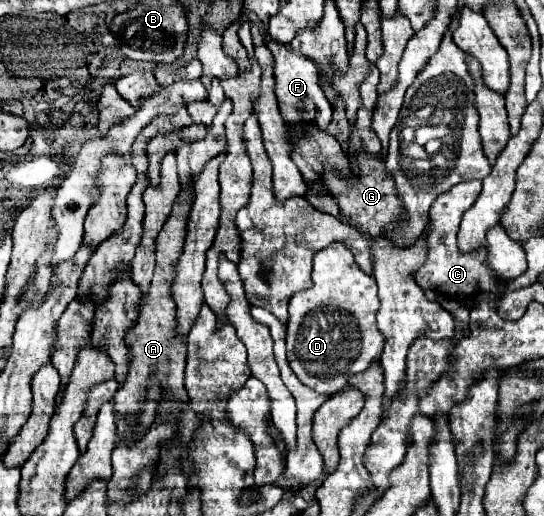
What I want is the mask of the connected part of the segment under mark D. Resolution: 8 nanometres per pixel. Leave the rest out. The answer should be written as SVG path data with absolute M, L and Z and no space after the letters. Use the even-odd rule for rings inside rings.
M334 242L328 248L322 248L314 254L314 270L312 270L314 286L310 290L302 290L292 296L290 300L290 320L288 320L288 334L286 334L286 350L288 362L294 374L302 384L316 390L318 394L336 394L346 388L348 378L366 370L372 362L376 362L384 348L384 338L376 328L376 312L380 306L376 294L376 282L372 276L362 274L358 264L354 262L352 252Z

